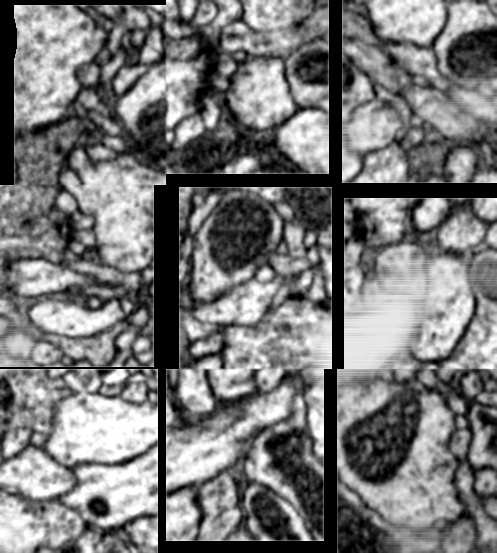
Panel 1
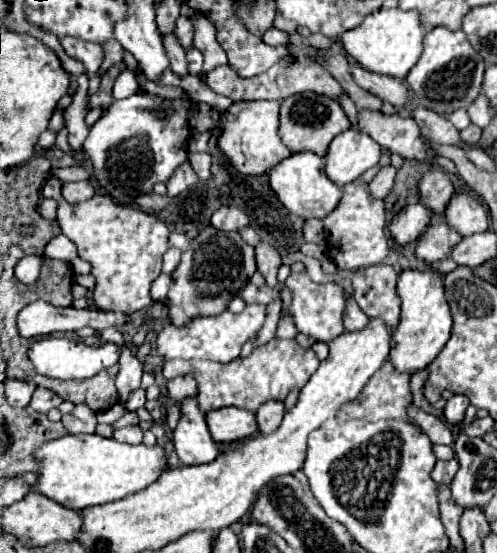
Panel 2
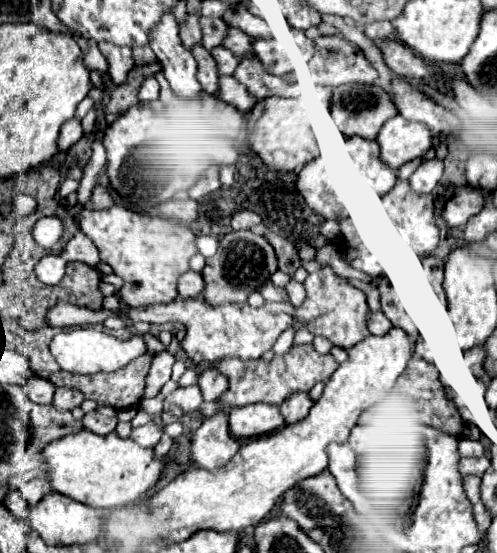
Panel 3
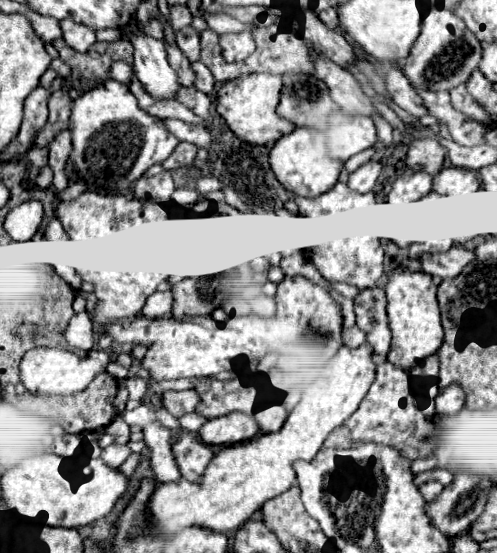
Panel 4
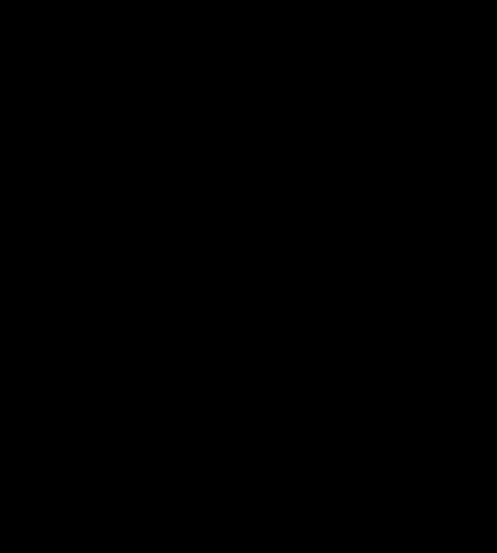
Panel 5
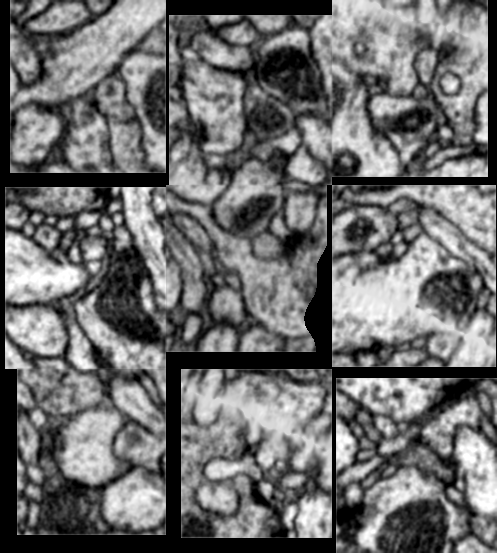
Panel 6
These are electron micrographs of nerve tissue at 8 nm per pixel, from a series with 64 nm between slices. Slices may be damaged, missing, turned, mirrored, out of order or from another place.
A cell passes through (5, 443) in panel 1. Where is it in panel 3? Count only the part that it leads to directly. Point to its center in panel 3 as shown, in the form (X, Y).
(33, 492)

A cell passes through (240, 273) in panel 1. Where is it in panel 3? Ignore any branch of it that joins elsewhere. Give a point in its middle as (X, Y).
(245, 261)

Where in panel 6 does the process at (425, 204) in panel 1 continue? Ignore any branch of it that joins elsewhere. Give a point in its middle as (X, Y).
(220, 344)

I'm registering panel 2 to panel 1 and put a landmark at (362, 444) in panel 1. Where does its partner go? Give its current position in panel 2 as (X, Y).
(349, 478)

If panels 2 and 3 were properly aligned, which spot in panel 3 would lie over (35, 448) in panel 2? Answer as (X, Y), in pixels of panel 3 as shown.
(58, 444)

